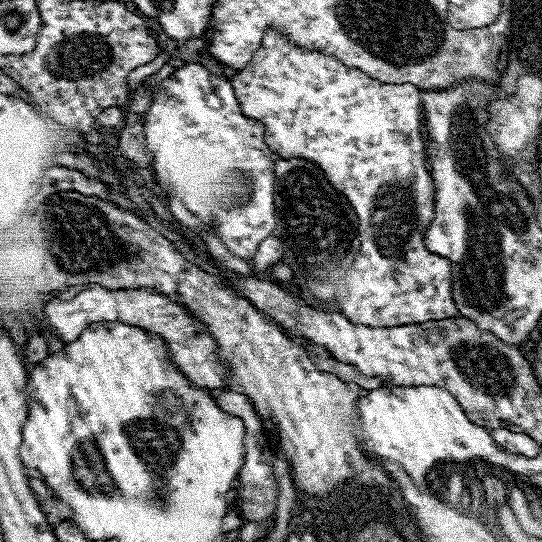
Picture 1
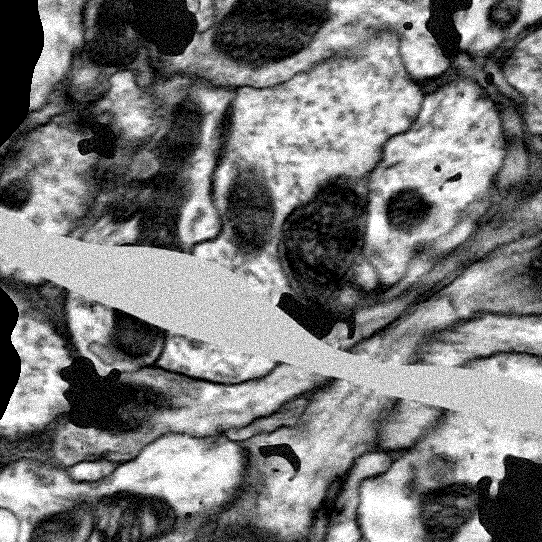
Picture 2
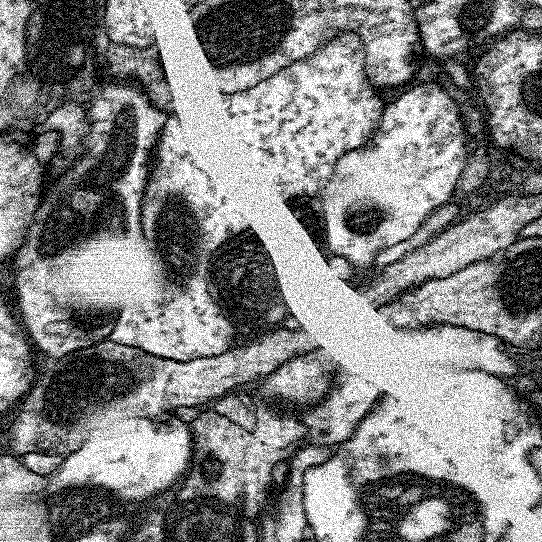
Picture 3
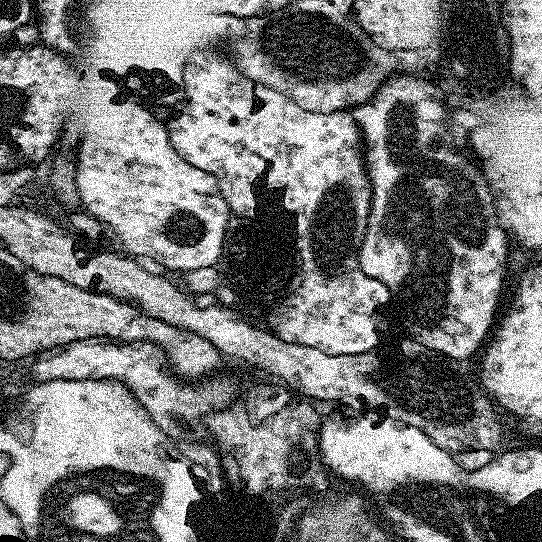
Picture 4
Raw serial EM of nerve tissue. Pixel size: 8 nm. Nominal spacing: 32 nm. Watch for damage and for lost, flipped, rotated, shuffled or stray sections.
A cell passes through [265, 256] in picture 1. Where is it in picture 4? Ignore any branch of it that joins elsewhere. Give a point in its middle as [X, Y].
[203, 280]

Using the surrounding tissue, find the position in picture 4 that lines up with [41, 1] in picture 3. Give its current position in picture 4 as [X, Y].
[495, 18]

